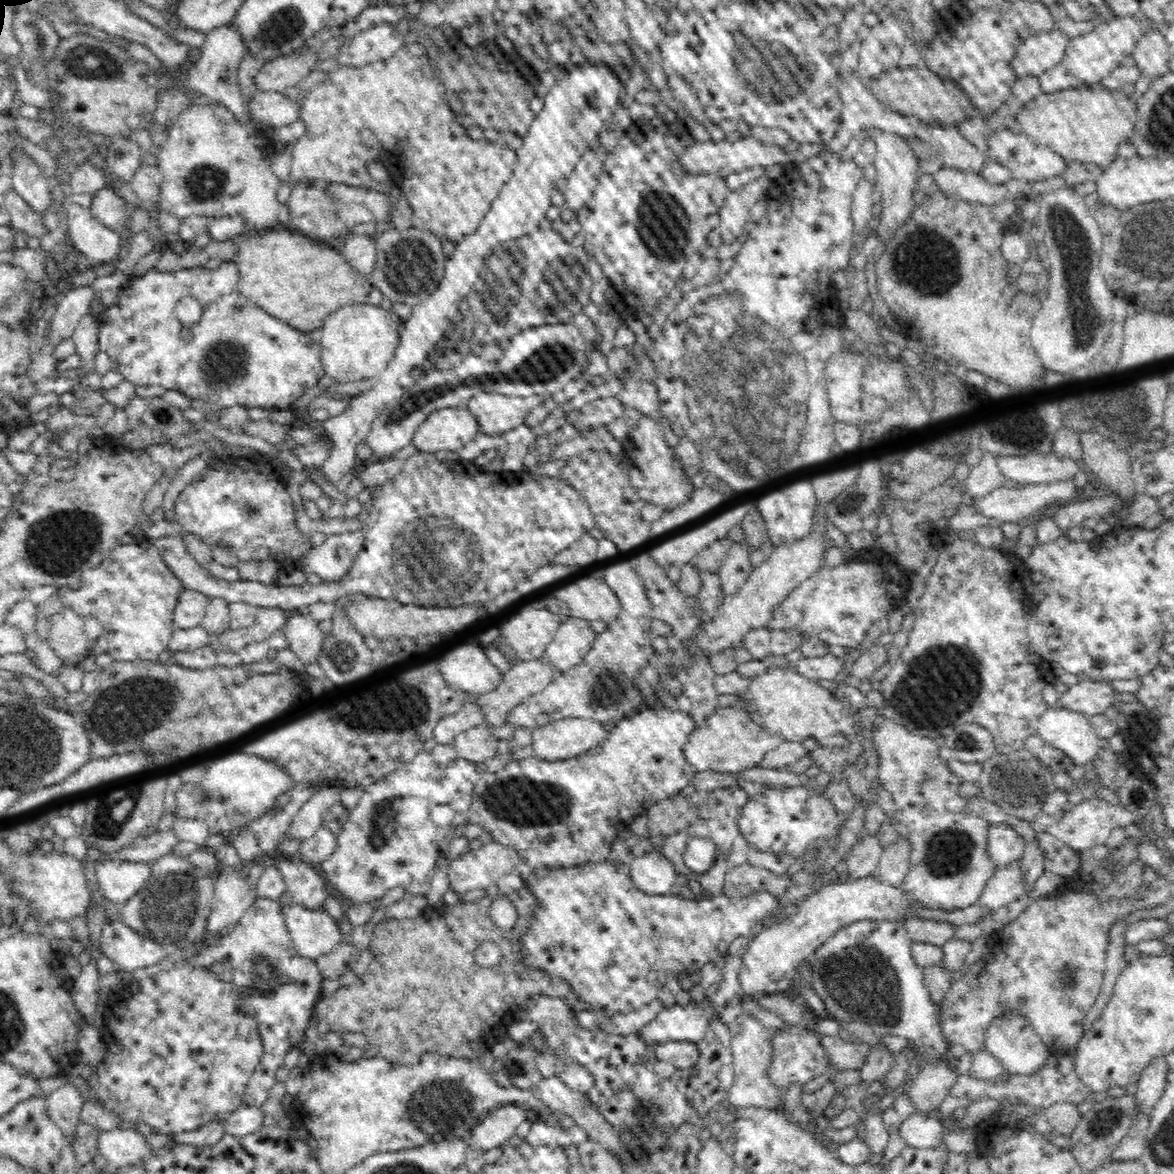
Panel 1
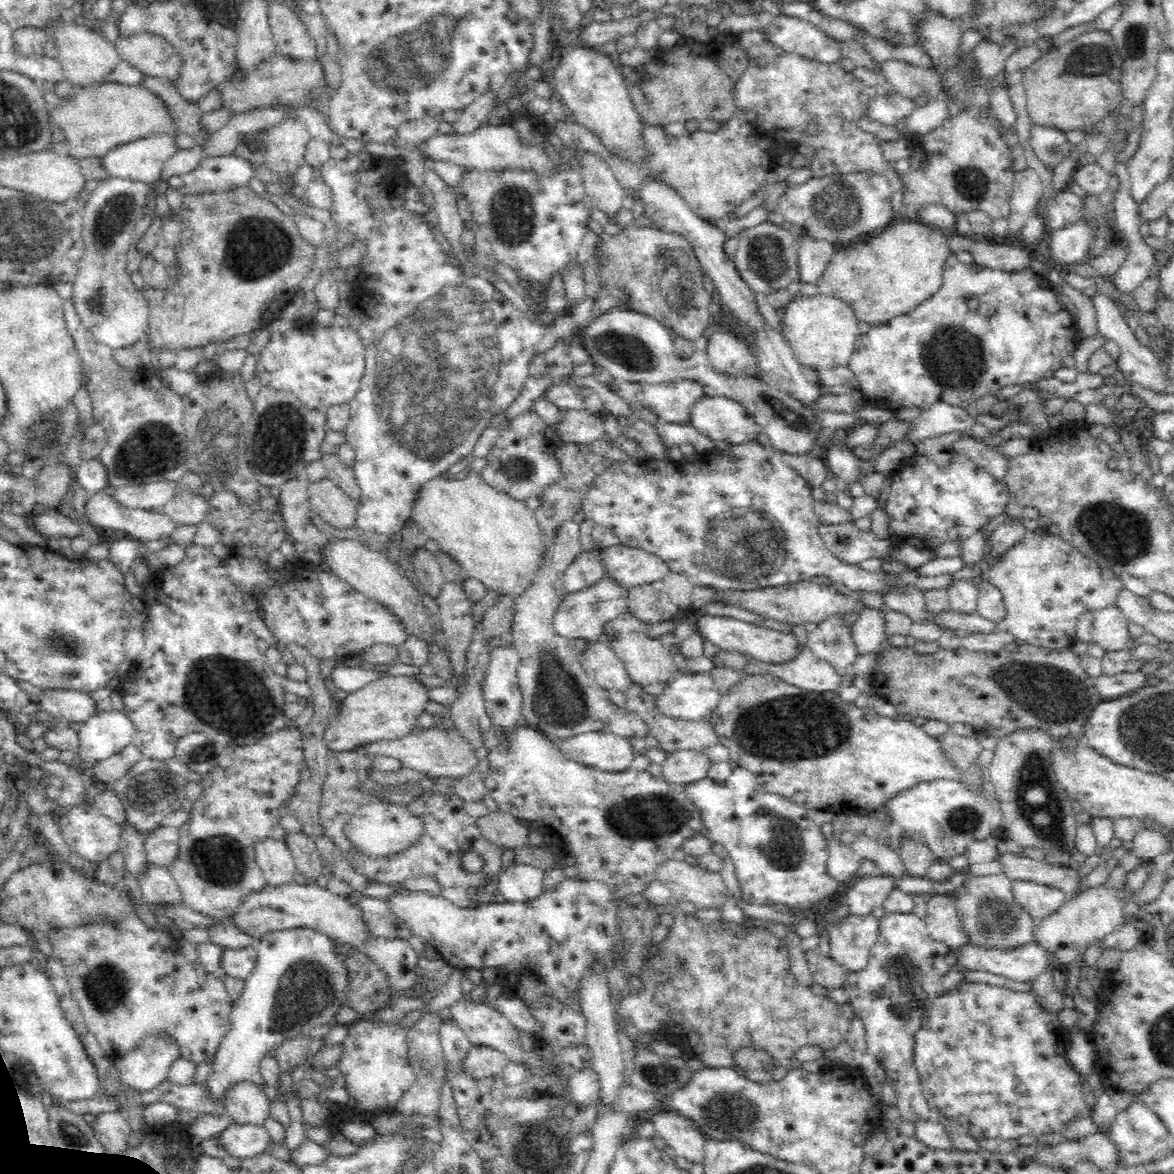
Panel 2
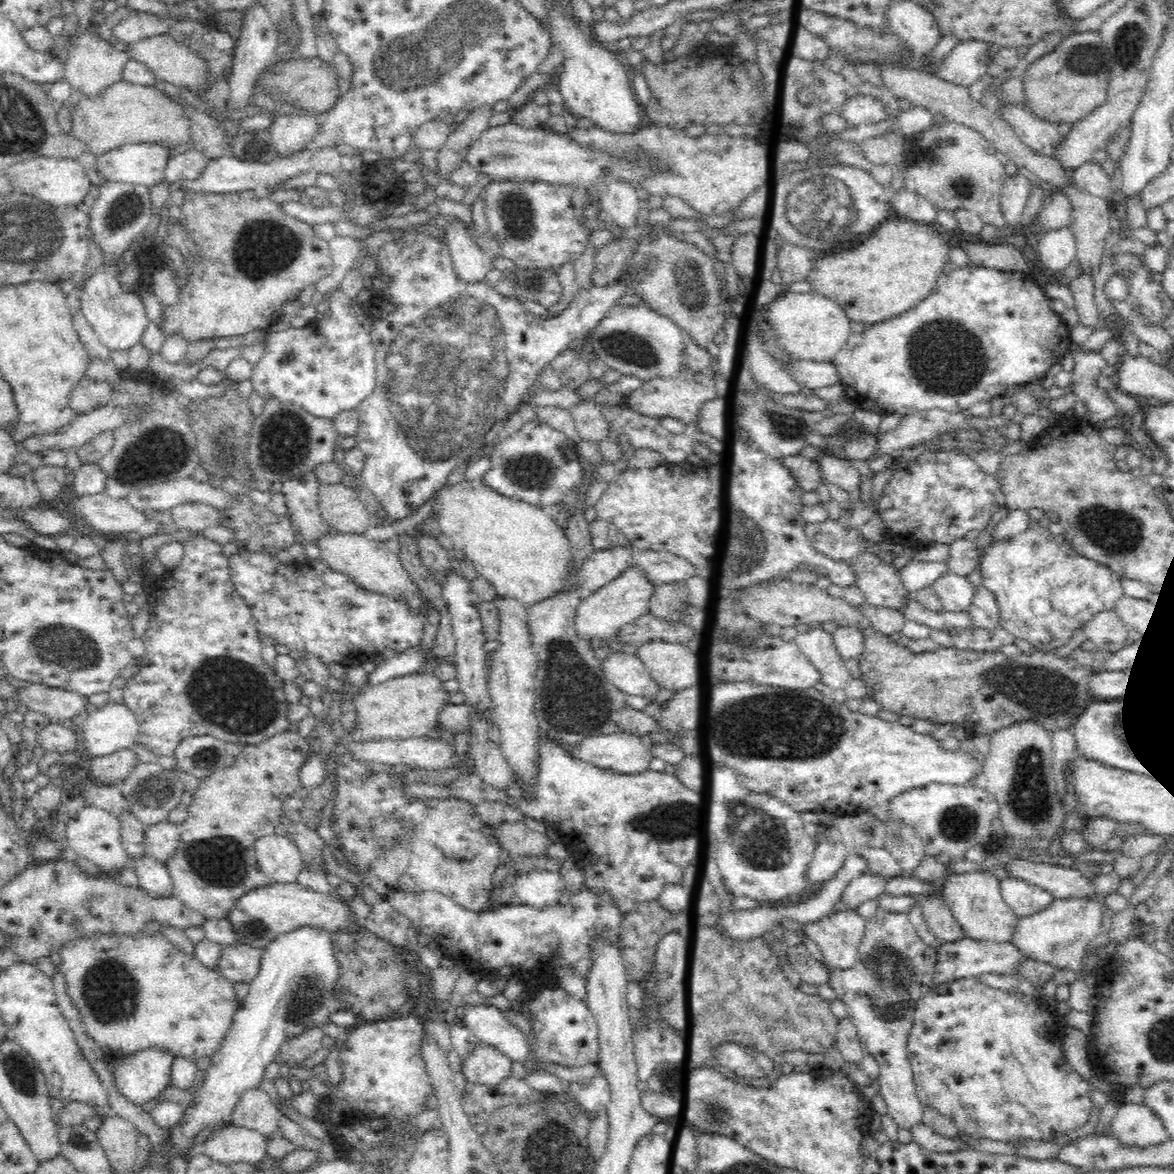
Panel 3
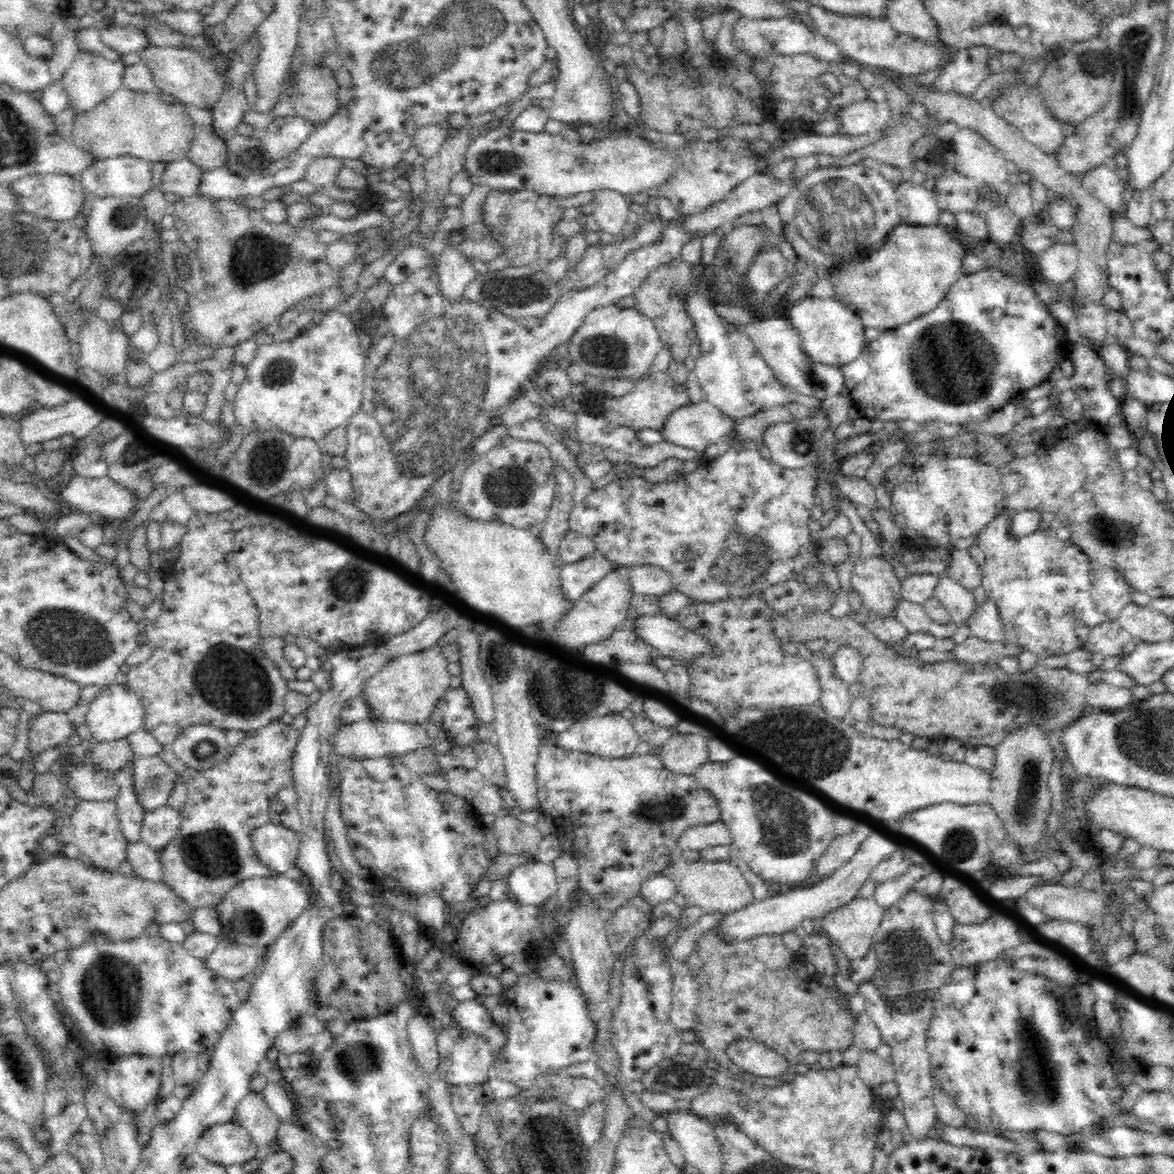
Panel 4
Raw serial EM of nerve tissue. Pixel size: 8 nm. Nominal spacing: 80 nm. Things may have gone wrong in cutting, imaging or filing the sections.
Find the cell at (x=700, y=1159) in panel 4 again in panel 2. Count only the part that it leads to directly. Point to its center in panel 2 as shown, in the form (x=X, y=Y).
(x=687, y=1141)

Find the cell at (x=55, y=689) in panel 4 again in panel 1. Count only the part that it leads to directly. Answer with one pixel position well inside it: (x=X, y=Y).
(x=1090, y=699)

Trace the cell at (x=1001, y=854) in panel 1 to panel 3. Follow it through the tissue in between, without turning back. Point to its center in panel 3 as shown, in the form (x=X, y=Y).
(x=161, y=842)

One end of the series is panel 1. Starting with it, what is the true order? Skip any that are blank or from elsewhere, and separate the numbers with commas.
1, 2, 3, 4

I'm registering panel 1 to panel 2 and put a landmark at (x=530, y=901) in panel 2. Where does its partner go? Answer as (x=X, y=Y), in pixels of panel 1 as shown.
(x=641, y=895)

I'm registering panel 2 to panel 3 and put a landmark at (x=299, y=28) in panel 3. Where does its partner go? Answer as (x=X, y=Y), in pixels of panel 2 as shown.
(x=295, y=28)

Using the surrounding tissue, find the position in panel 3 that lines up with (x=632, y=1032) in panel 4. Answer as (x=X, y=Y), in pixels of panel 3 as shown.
(x=643, y=1038)

